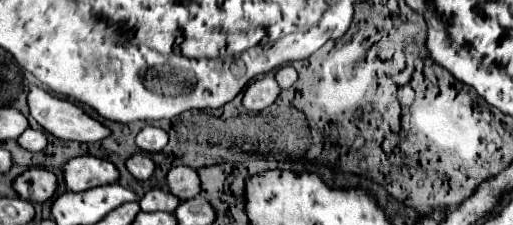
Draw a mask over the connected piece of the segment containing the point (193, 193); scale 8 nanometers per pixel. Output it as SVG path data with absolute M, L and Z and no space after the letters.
M173 167L167 173L167 183L171 193L177 195L181 201L193 199L201 193L201 179L191 167Z

